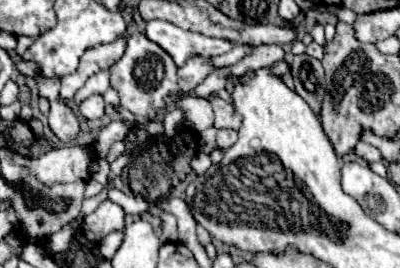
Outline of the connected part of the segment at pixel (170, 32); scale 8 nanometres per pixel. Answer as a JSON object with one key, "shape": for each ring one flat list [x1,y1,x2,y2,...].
{"shape":[[149,20,145,28,145,36,157,42,165,52,169,52,177,66,183,66,183,62,191,58,191,54,221,56,235,46,235,42,231,40,195,34,165,20]]}

